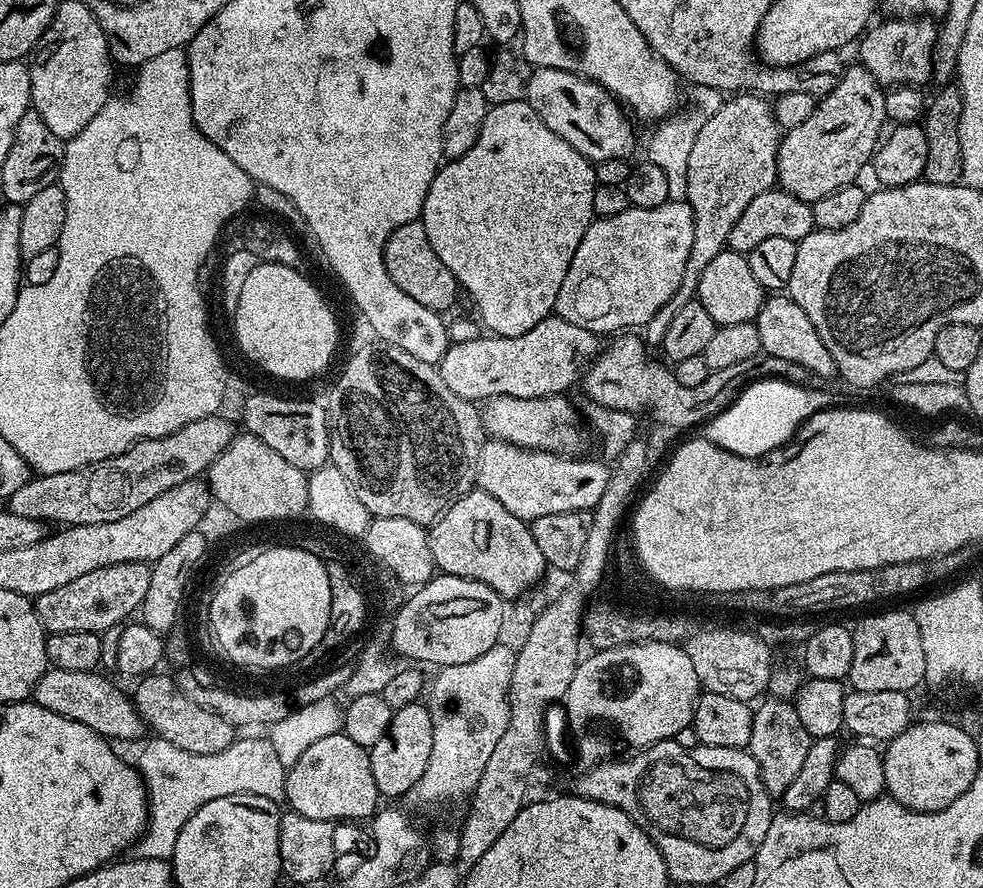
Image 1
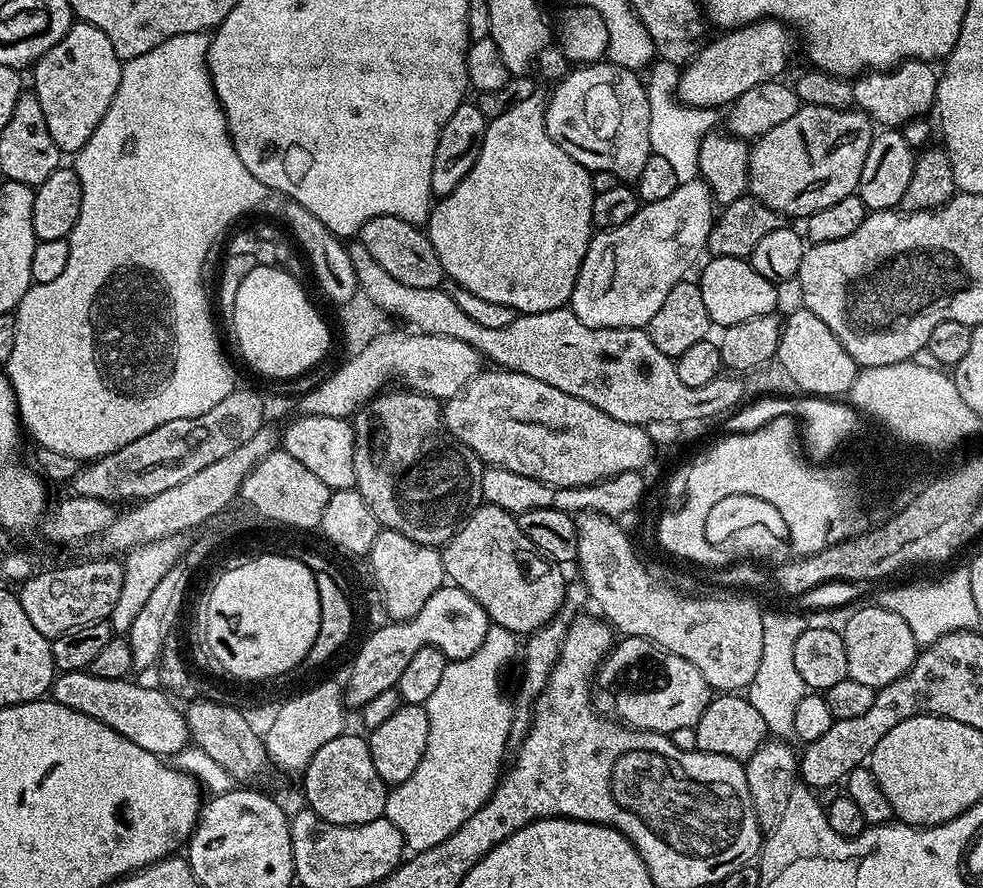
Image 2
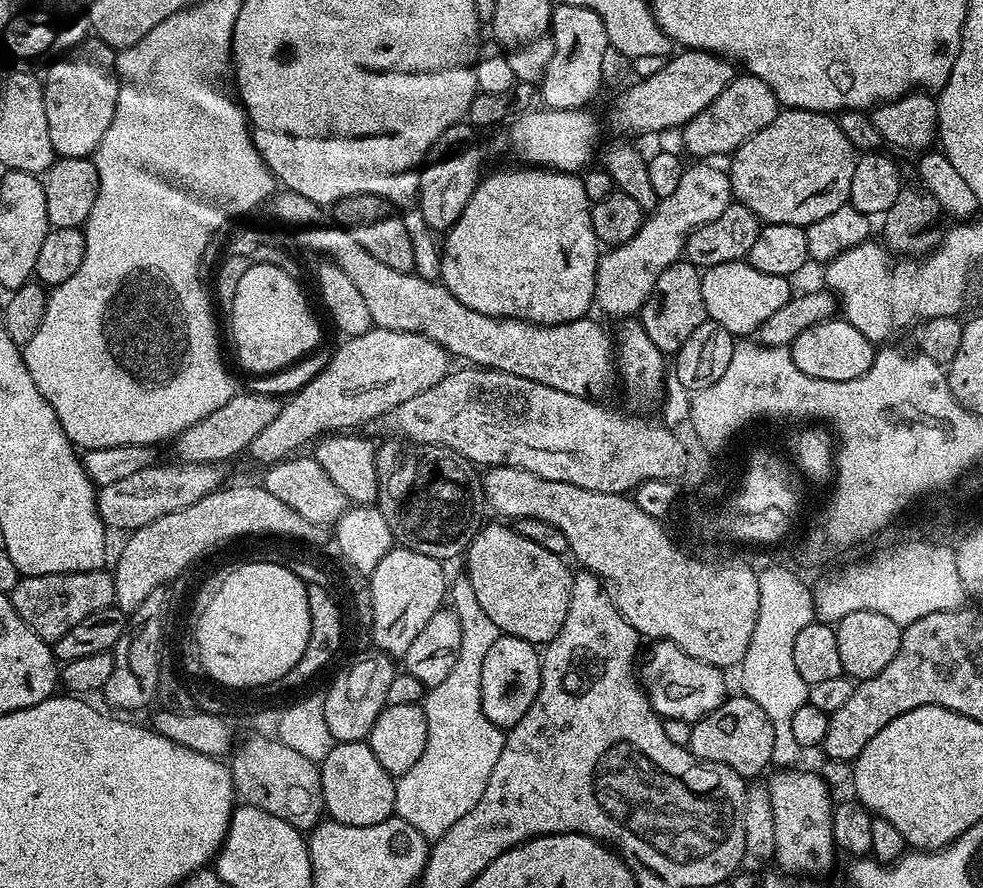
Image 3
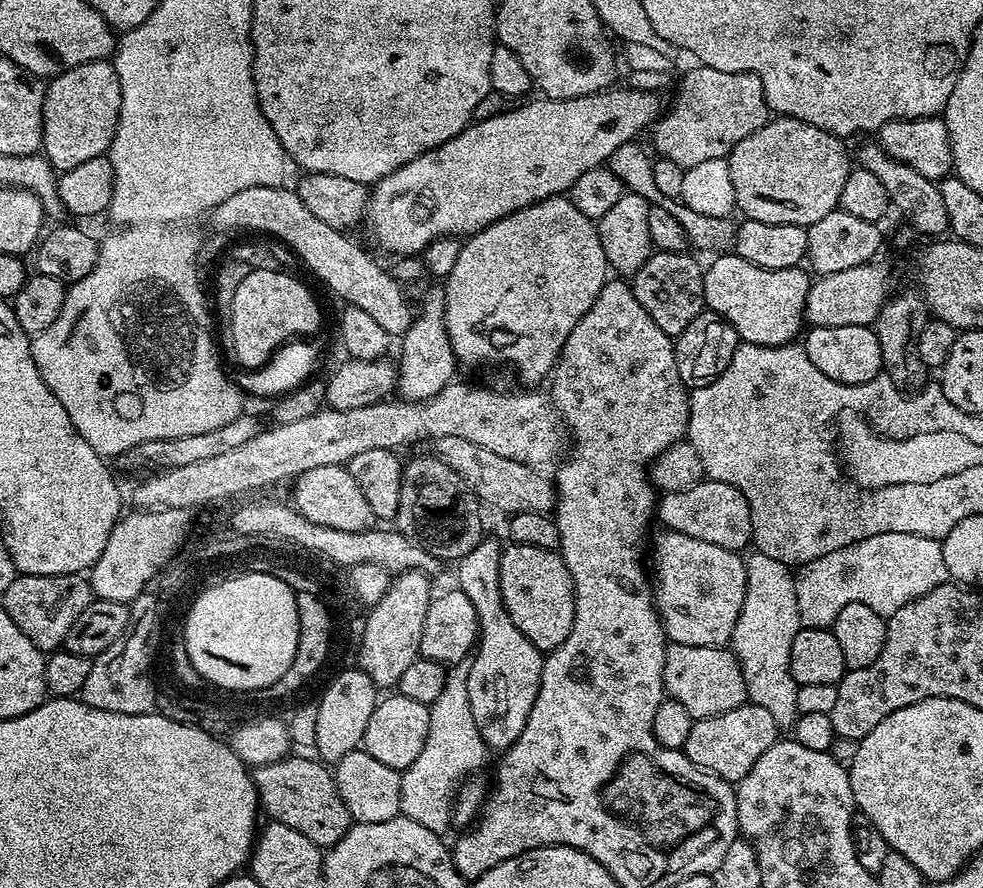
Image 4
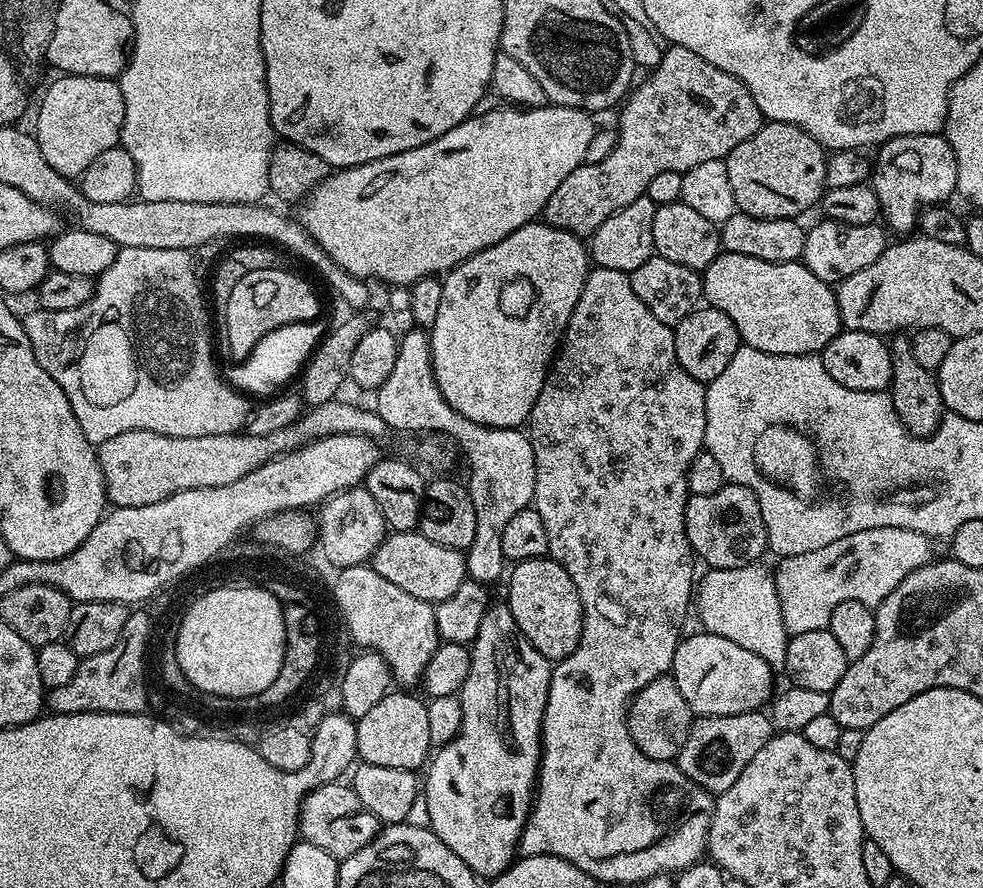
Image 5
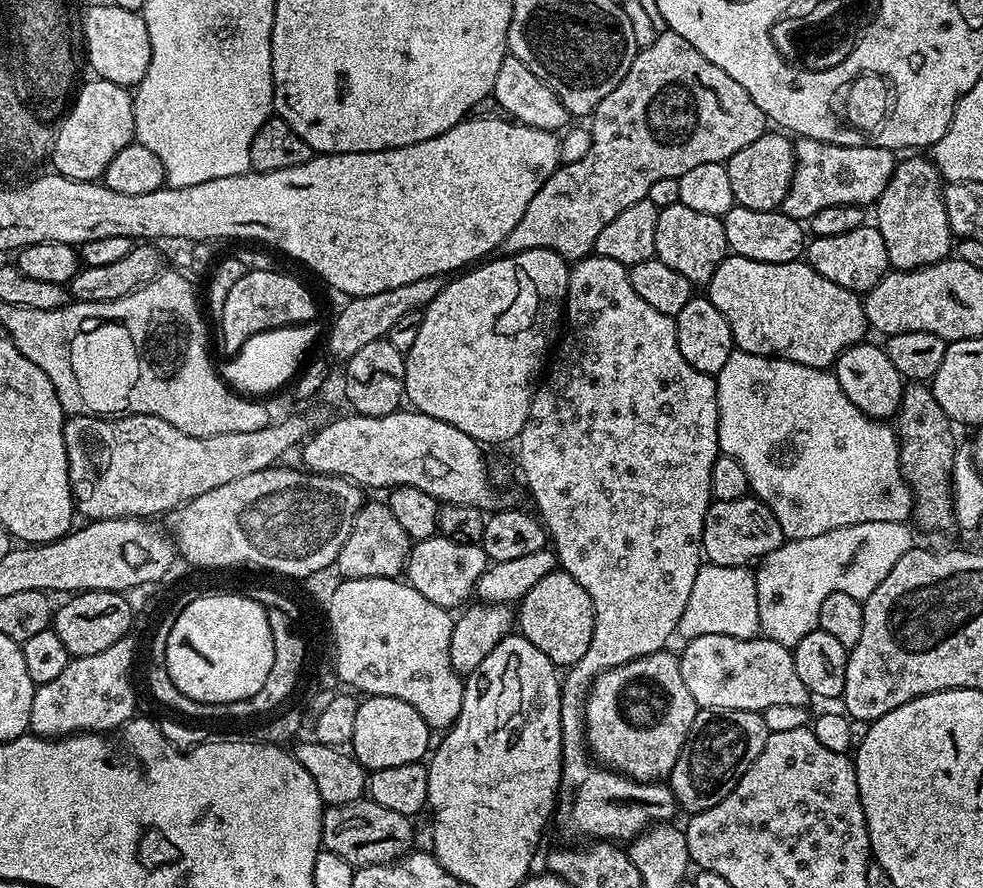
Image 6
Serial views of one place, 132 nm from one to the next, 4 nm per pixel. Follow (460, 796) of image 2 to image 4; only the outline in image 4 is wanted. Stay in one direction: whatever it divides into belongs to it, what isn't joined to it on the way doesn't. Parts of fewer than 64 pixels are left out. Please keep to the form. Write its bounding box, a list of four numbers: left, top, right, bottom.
[400,660,490,834]

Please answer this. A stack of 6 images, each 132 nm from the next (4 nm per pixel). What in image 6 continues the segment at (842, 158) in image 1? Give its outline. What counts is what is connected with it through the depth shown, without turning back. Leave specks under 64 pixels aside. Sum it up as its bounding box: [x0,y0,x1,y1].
[726,130,796,211]

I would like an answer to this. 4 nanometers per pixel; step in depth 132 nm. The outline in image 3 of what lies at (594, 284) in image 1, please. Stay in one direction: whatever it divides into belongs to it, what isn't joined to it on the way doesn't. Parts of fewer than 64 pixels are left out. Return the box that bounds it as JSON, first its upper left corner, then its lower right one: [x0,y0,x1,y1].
[596,162,734,318]

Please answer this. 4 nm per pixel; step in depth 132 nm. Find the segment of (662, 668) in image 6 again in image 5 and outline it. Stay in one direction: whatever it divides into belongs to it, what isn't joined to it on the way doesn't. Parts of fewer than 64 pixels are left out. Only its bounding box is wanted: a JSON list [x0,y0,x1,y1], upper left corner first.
[628,674,693,761]

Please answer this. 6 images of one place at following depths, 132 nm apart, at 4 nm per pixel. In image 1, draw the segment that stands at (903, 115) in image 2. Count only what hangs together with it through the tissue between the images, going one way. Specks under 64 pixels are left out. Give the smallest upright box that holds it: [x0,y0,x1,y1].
[858,18,937,86]

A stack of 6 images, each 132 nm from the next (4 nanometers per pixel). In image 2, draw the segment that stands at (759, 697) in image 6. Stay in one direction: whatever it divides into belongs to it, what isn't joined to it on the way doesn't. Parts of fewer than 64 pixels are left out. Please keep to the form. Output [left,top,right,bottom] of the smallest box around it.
[594,636,710,734]

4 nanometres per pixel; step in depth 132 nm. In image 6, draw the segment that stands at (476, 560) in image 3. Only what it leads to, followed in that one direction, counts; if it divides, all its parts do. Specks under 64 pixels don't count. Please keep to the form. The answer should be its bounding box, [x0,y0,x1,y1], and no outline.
[518,570,594,670]

